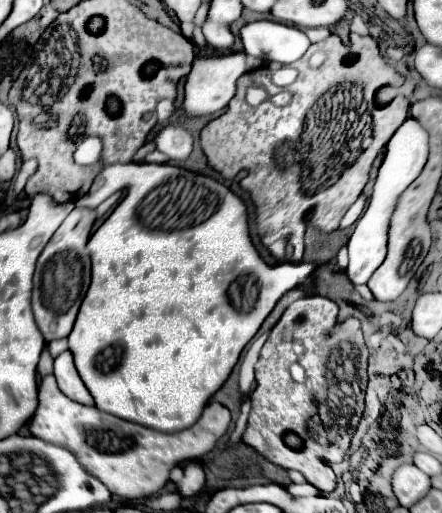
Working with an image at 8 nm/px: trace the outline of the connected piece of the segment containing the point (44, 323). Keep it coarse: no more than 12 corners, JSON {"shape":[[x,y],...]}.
{"shape":[[75,207],[41,251],[33,315],[67,337],[91,281],[97,213]]}

